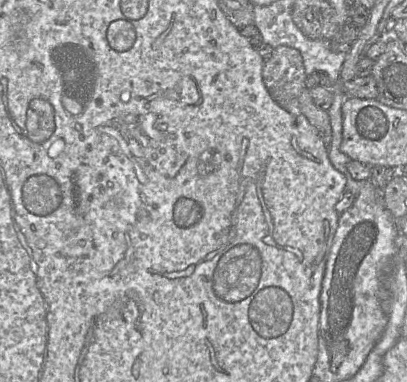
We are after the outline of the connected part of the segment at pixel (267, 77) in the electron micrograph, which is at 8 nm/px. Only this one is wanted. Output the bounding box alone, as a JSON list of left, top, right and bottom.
[264,45,306,115]

